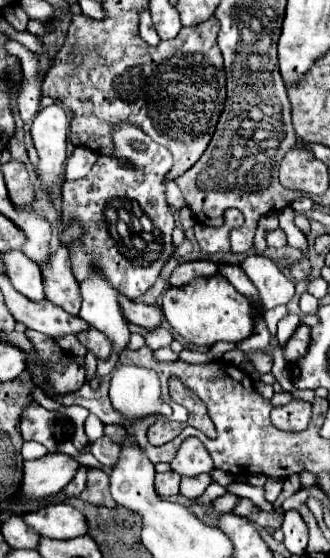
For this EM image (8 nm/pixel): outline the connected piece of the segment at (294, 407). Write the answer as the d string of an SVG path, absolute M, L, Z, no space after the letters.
M291 400L287 406L273 408L271 412L273 426L285 432L305 430L309 424L309 418L311 418L311 404L301 400Z

